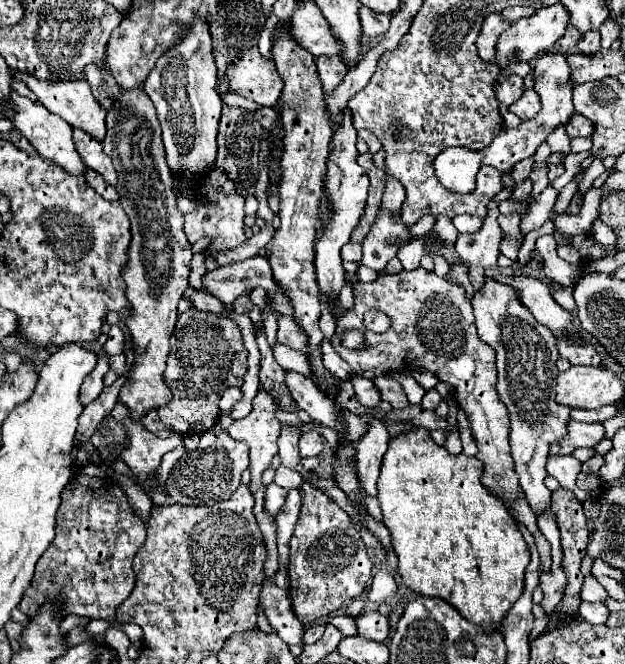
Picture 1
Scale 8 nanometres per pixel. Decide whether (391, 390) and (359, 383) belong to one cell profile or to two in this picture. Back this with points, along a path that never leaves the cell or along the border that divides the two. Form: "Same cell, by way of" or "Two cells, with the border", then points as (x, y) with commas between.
Two cells, with the border (373, 379), (374, 384), (378, 387), (379, 393), (381, 393), (383, 401)

